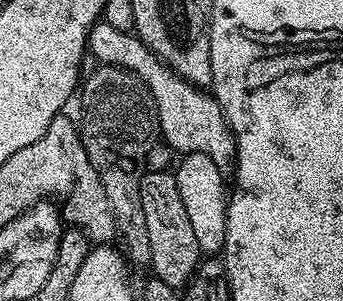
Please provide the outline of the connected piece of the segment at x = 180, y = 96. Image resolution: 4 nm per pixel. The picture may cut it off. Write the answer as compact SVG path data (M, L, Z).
M96 23L92 25L89 34L89 53L90 56L96 57L96 62L104 65L120 65L121 68L127 69L131 73L136 73L153 95L157 103L159 112L159 131L162 140L170 145L176 154L184 155L191 152L204 152L217 163L217 167L222 171L227 171L235 163L235 136L231 134L231 129L227 126L225 115L221 107L215 102L214 96L210 92L204 91L198 85L191 85L185 79L181 79L171 70L156 53L142 41L134 32L126 33L117 31L117 27L109 27L106 23Z

